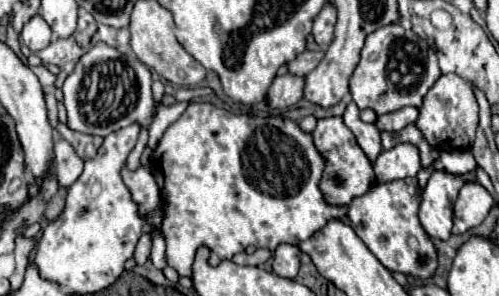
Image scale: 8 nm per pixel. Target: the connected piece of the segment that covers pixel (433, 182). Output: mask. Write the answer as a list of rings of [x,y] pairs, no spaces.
[[[435,170],[429,176],[427,186],[423,190],[419,220],[431,238],[447,240],[451,236],[451,226],[453,226],[451,216],[453,216],[453,204],[457,200],[457,192],[465,182],[471,180],[475,180],[475,172],[451,174],[451,172]]]

